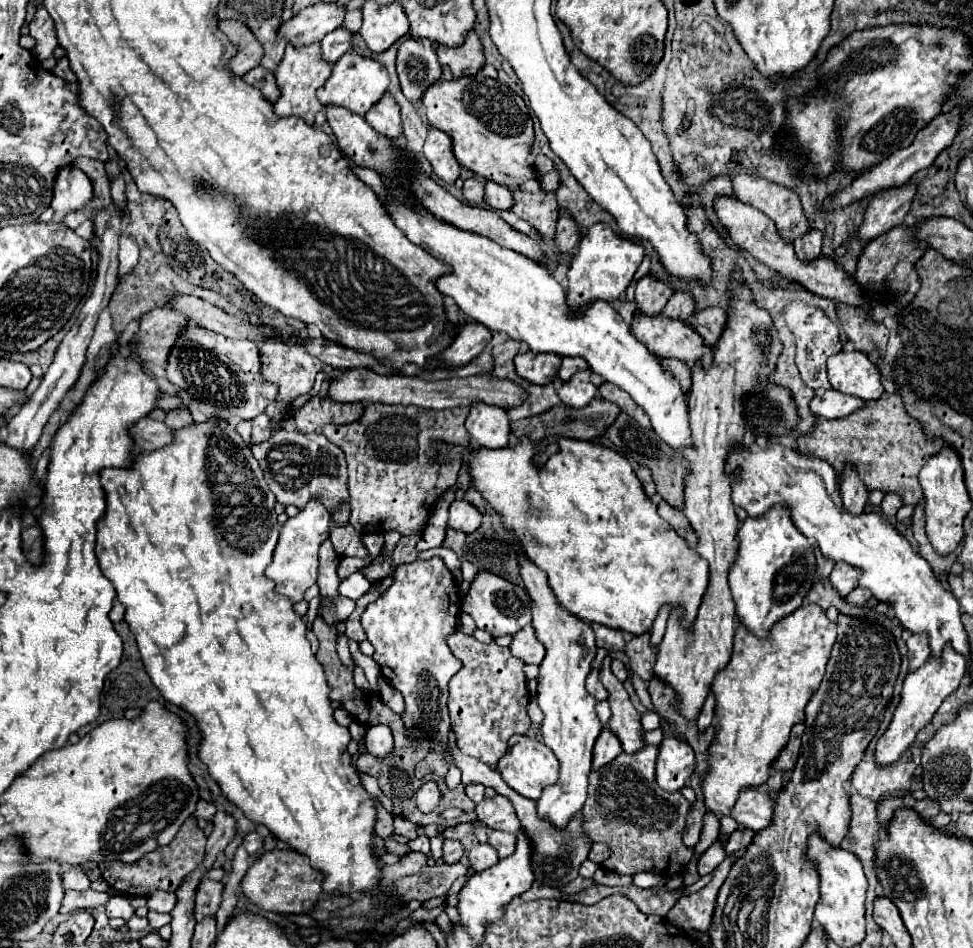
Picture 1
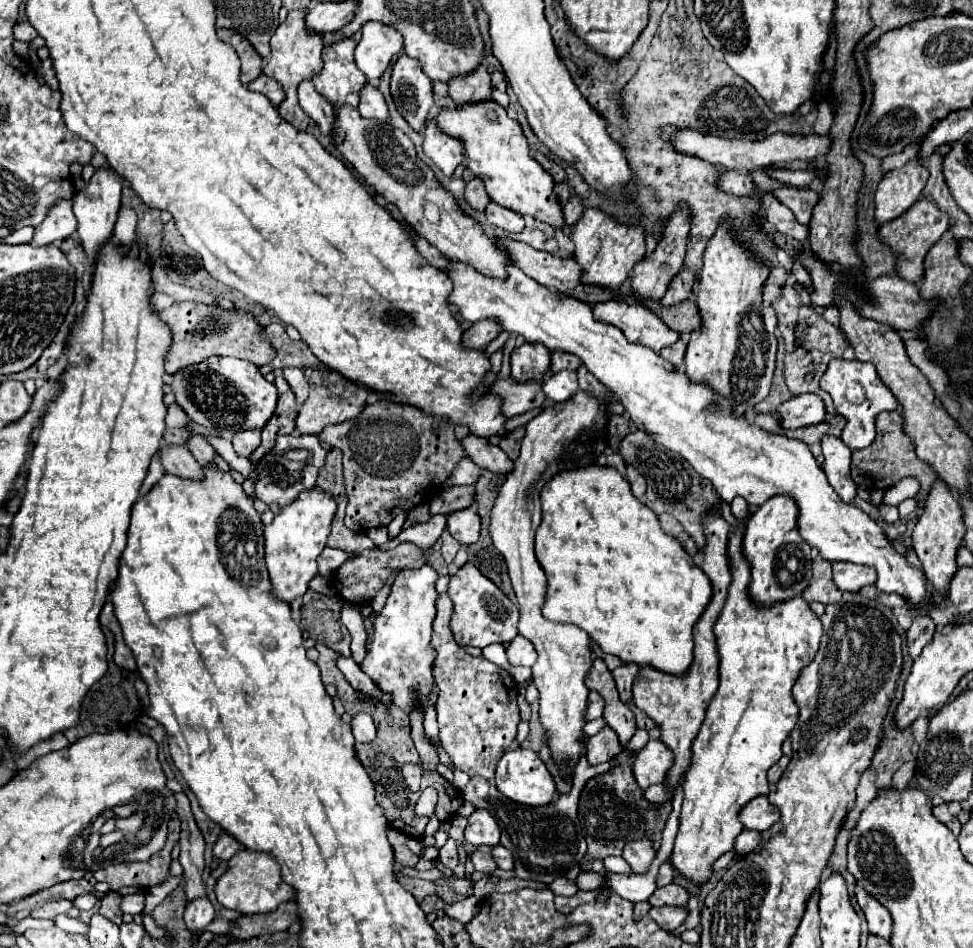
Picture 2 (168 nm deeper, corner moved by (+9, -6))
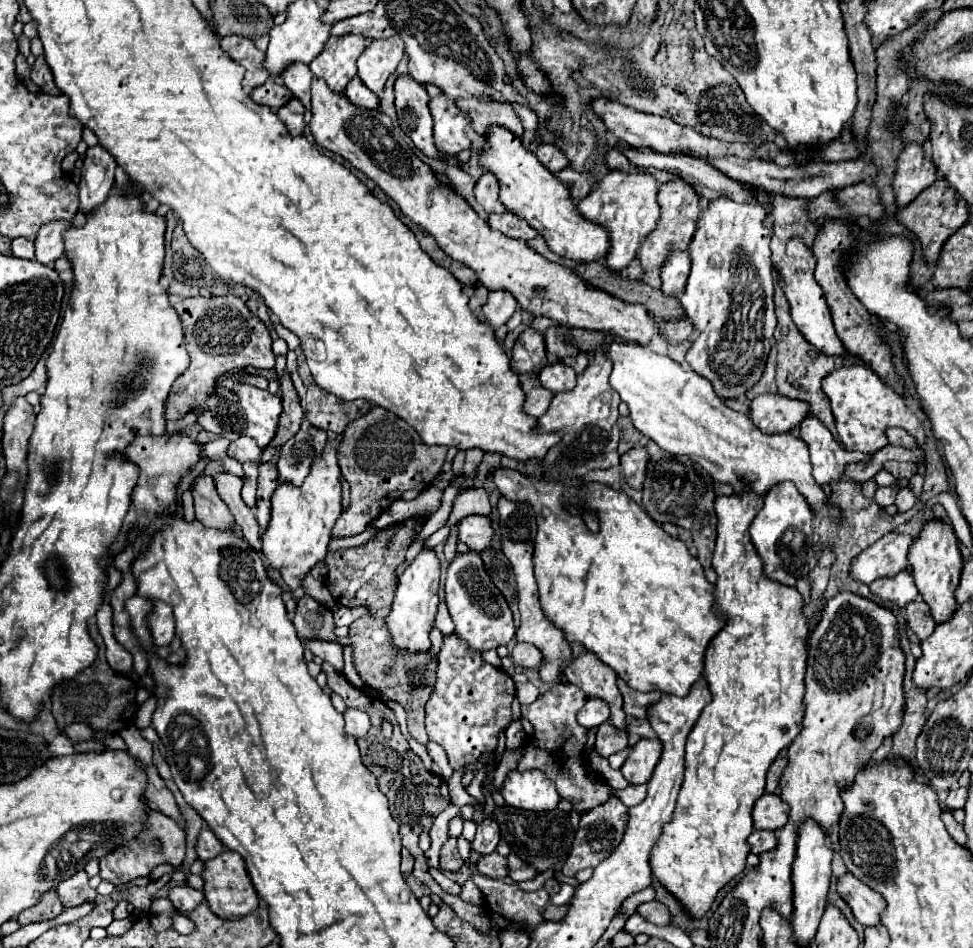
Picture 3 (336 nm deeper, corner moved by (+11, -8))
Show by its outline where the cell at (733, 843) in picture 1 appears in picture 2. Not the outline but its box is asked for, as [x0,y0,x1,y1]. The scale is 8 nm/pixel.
[736,830,762,854]

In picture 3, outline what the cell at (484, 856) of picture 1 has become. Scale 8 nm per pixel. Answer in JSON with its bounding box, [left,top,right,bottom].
[476,852,506,878]

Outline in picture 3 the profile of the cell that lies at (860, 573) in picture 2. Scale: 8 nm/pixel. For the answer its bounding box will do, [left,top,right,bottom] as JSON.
[850,532,910,584]

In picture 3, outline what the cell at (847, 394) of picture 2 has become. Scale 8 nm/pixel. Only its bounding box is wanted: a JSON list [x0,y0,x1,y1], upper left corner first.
[822,364,924,454]

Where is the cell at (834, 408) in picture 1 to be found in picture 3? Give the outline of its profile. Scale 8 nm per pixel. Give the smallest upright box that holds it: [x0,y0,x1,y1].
[750,394,810,434]

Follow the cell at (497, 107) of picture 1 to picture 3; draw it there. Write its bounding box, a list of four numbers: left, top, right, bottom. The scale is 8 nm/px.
[480,124,606,262]

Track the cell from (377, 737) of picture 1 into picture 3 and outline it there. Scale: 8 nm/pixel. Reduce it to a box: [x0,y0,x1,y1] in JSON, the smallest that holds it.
[344,708,370,738]

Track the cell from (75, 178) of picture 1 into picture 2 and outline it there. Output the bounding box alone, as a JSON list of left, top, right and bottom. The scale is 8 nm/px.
[34,202,78,246]

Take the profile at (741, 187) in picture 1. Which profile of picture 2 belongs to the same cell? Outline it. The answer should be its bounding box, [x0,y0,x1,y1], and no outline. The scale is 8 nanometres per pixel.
[772,188,820,225]

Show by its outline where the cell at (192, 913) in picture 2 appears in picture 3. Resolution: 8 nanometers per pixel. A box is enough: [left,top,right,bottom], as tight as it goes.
[168,886,204,914]

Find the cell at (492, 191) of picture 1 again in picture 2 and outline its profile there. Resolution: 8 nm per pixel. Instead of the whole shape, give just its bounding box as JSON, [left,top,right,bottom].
[486,202,524,232]

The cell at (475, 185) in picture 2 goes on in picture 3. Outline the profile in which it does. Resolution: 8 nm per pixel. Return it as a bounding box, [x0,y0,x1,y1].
[474,172,506,214]

